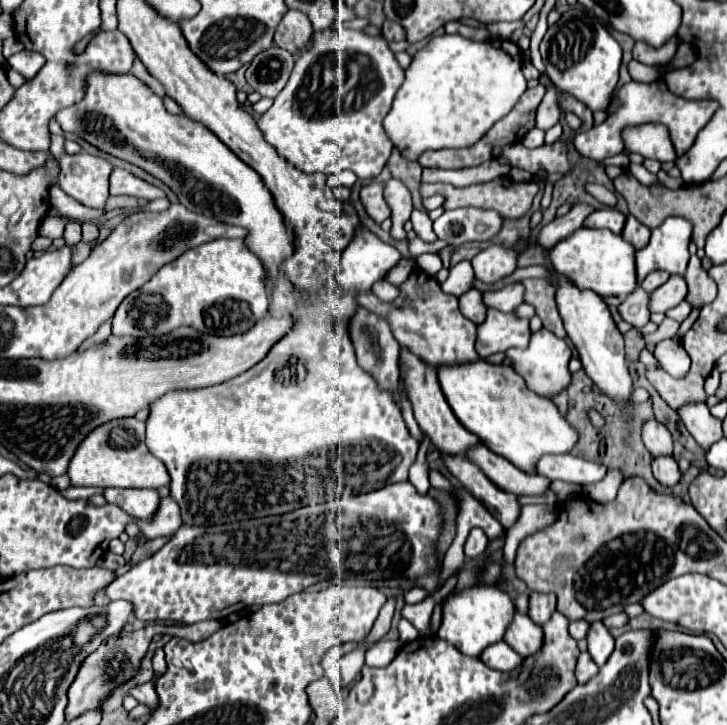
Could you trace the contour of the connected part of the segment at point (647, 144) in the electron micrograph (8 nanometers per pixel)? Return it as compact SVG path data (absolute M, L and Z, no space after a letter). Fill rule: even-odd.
M642 124L624 130L624 146L628 152L638 152L644 158L674 162L674 148L668 130L662 124Z

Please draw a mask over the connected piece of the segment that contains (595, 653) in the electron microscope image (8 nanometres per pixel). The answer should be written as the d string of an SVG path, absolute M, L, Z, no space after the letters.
M594 622L588 632L588 652L596 666L604 666L614 650L614 638L610 636L608 628L602 622Z

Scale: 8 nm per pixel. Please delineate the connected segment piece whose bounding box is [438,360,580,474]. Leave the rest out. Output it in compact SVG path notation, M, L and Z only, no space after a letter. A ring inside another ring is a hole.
M478 360L474 364L464 364L456 368L438 368L438 380L442 386L442 392L460 420L460 424L476 434L482 444L486 444L492 452L504 456L510 460L516 468L520 468L526 474L538 474L536 464L540 456L544 454L568 454L578 444L578 430L560 414L558 406L552 398L540 396L534 390L530 390L524 382L524 378L512 368L512 366L494 366L484 360Z

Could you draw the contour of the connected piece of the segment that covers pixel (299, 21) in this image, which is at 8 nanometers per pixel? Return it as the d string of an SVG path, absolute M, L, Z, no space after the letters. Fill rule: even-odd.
M288 10L278 26L274 42L286 48L288 52L292 52L294 56L298 56L298 52L306 48L306 44L310 42L312 34L314 34L314 28L310 24L310 18L304 12Z

